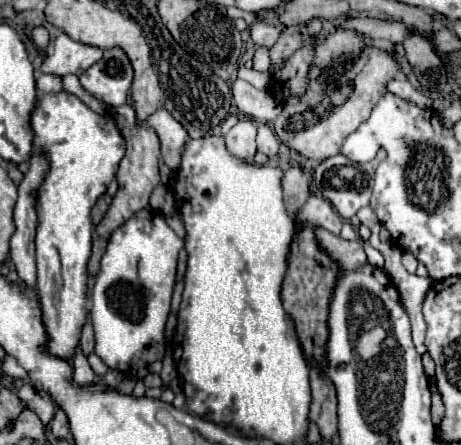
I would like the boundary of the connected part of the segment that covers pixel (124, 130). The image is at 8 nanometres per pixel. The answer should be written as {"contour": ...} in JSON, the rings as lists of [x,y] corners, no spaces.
{"contour":[[[130,105],[116,107],[116,109],[112,109],[112,113],[114,113],[116,127],[120,129],[122,137],[126,139],[126,149],[128,151],[126,151],[126,157],[122,159],[118,175],[116,175],[116,179],[118,179],[118,191],[116,191],[116,195],[112,199],[112,205],[110,205],[108,213],[104,215],[104,219],[96,227],[96,233],[102,239],[110,239],[110,235],[112,235],[114,229],[118,229],[120,225],[124,225],[124,221],[128,221],[134,213],[146,209],[148,203],[150,203],[152,191],[160,185],[160,175],[158,175],[160,143],[158,143],[156,133],[152,129],[146,129],[146,127],[138,125],[134,109]]]}

